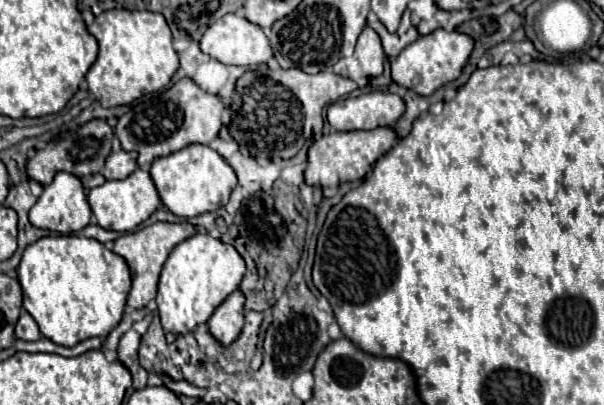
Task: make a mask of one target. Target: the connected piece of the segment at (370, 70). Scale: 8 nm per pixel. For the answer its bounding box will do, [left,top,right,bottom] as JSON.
[334,26,386,81]

